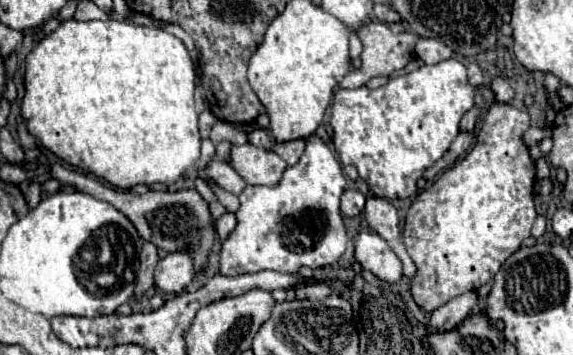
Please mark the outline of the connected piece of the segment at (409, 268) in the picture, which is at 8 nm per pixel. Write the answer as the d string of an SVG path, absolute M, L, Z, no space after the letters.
M367 198L365 218L367 218L369 226L389 244L389 248L401 260L401 264L403 264L403 276L411 278L417 268L415 268L413 260L409 258L409 254L405 252L403 234L401 234L401 228L399 228L399 214L397 214L395 206L389 204L383 198Z

